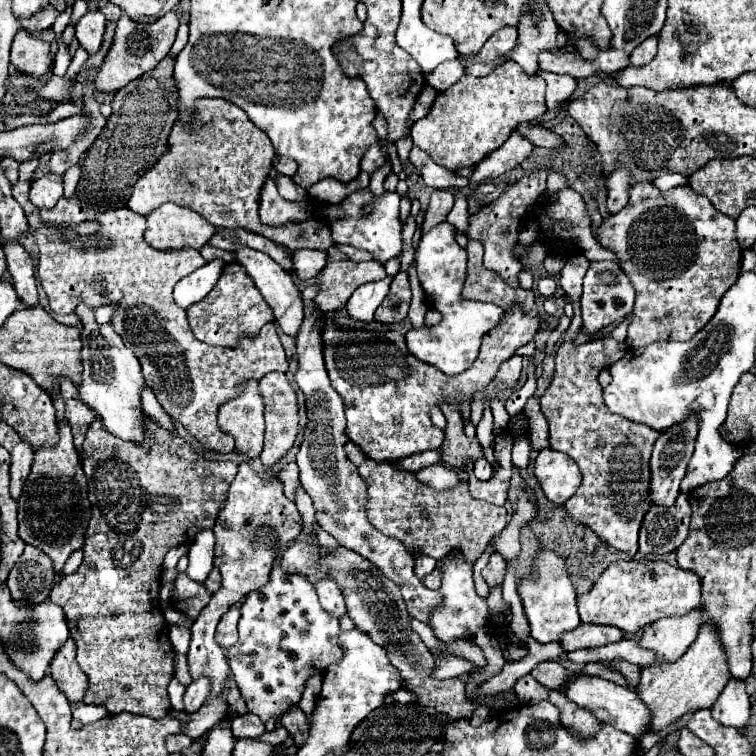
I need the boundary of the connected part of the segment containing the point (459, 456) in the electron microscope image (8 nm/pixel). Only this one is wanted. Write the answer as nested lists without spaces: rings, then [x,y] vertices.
[[[442,404],[440,410],[444,412],[448,426],[444,430],[446,438],[442,444],[442,462],[456,466],[456,468],[464,468],[464,462],[468,458],[476,460],[482,458],[482,448],[478,444],[478,440],[468,440],[464,434],[464,426],[462,426],[462,418],[460,412],[456,408],[450,408],[448,404]]]

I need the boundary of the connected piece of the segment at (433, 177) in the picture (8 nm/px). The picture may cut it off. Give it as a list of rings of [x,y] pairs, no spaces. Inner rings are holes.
[[[416,146],[410,152],[410,162],[414,164],[414,168],[420,172],[426,186],[430,186],[430,188],[440,188],[442,190],[442,188],[464,188],[464,186],[468,186],[468,178],[458,176],[452,170],[440,168],[430,158],[428,152],[424,152],[424,150],[416,148]]]

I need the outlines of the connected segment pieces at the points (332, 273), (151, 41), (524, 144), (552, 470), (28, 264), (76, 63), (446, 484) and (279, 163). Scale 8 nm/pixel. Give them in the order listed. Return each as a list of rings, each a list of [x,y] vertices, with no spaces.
[[[328,260],[322,278],[316,282],[320,284],[320,294],[314,298],[322,312],[332,312],[342,308],[352,292],[366,282],[382,280],[386,270],[380,262],[354,262],[354,260]]]
[[[122,14],[118,20],[116,34],[114,34],[114,44],[94,80],[96,90],[116,92],[116,88],[126,86],[126,82],[150,72],[170,52],[174,40],[176,40],[178,26],[180,26],[180,20],[176,14],[164,14],[162,18],[158,18],[154,22],[136,22],[130,16]]]
[[[514,130],[510,134],[510,138],[498,150],[494,150],[490,156],[486,156],[476,166],[476,170],[472,174],[472,182],[478,184],[478,182],[490,180],[490,178],[498,178],[506,170],[516,168],[524,158],[530,156],[530,152],[532,152],[532,144]]]
[[[544,448],[534,460],[534,476],[544,496],[554,504],[564,504],[582,482],[582,474],[570,456]]]
[[[8,240],[4,244],[4,254],[8,260],[8,272],[14,278],[14,288],[18,296],[22,296],[24,306],[34,306],[38,302],[34,266],[28,252],[22,248],[18,240]]]
[[[79,47],[75,52],[75,55],[72,58],[71,64],[64,77],[67,80],[72,80],[72,78],[76,77],[88,57],[89,55],[86,50],[84,50],[82,47]]]
[[[440,463],[424,466],[414,476],[416,476],[416,480],[420,480],[420,482],[424,482],[436,490],[448,490],[448,488],[454,488],[456,484],[460,484],[456,470]]]
[[[274,158],[274,168],[284,174],[284,176],[294,176],[296,174],[296,164],[292,160],[282,160],[282,158]]]

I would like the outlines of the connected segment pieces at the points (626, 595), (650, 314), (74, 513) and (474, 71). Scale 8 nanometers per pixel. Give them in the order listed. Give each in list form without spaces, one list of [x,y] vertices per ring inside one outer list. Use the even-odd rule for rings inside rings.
[[[616,560],[594,586],[578,596],[580,620],[588,624],[608,624],[636,634],[642,626],[666,616],[686,614],[700,604],[700,578],[692,570],[682,570],[664,560]]]
[[[654,182],[632,184],[630,204],[604,220],[598,240],[618,256],[624,274],[636,288],[634,318],[626,338],[628,346],[648,346],[656,340],[690,340],[714,316],[720,298],[740,274],[742,248],[736,238],[736,220],[718,212],[706,196],[696,194],[688,184],[666,192],[656,188]]]
[[[62,418],[58,422],[58,444],[42,444],[34,452],[30,476],[18,498],[18,534],[26,544],[42,548],[52,558],[56,572],[60,572],[70,552],[82,548],[90,514],[92,506],[88,500],[88,480],[72,444],[70,424]]]
[[[495,61],[489,63],[474,63],[465,68],[465,71],[473,76],[486,76],[495,68]]]

